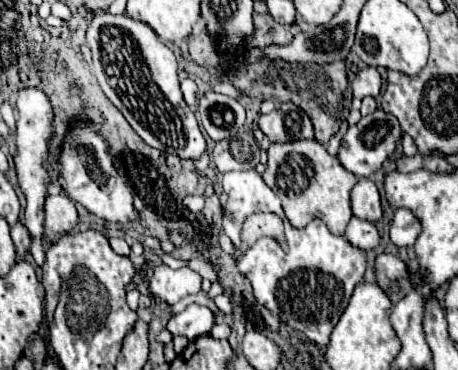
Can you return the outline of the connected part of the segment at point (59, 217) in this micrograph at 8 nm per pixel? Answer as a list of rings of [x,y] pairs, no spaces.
[[[59,193],[59,195],[47,195],[45,199],[45,229],[63,235],[73,229],[77,223],[77,209],[75,203]]]

